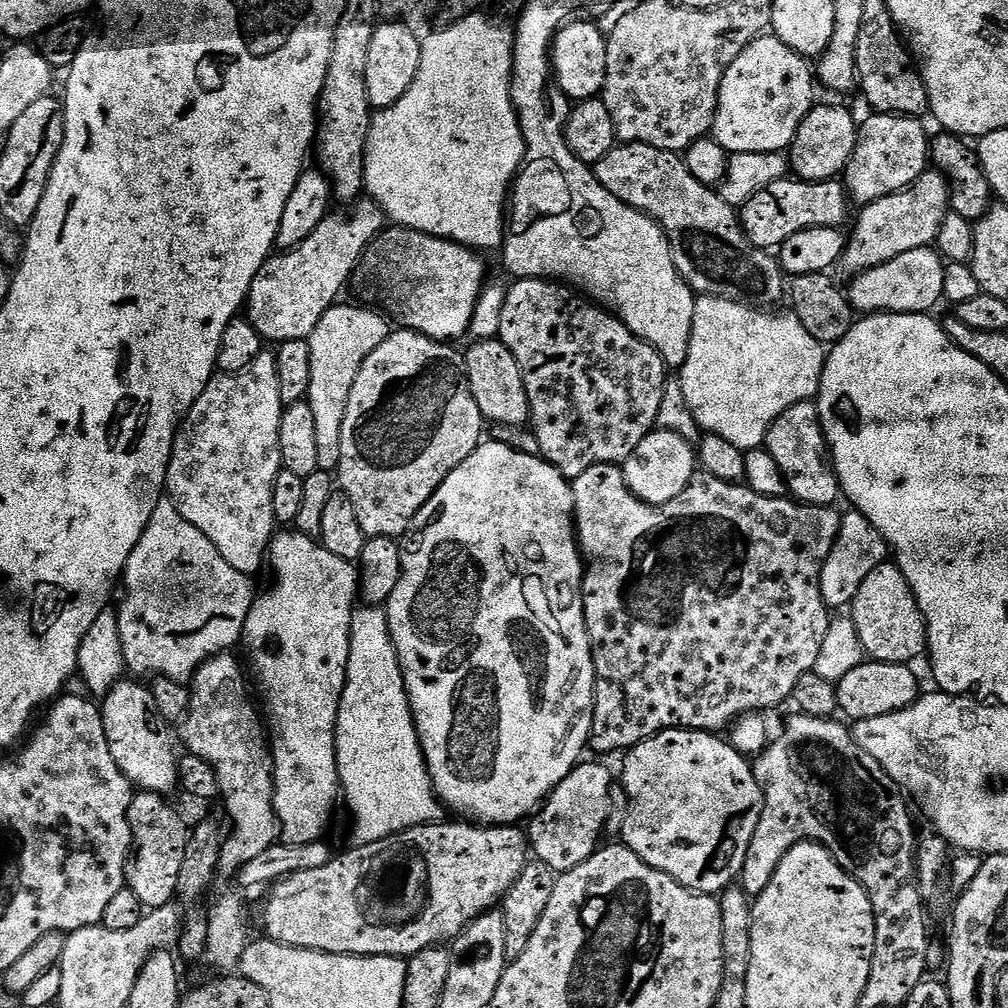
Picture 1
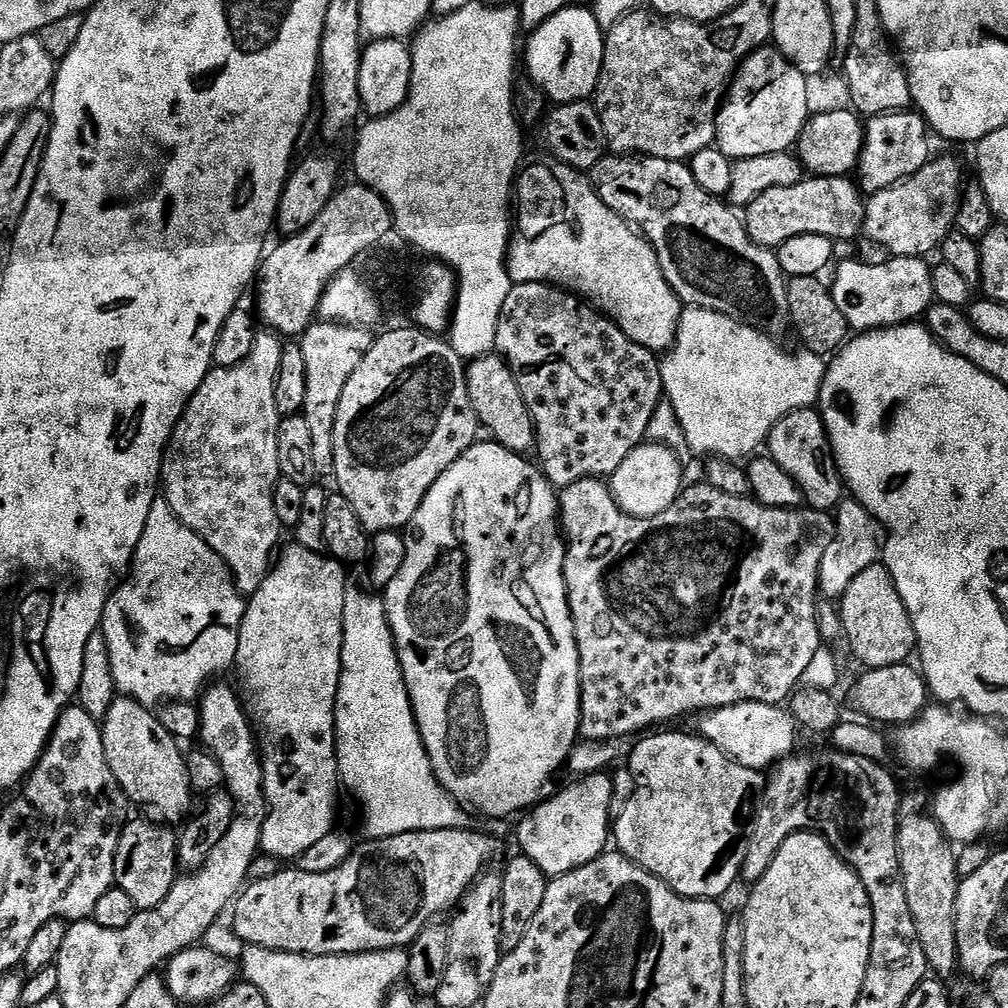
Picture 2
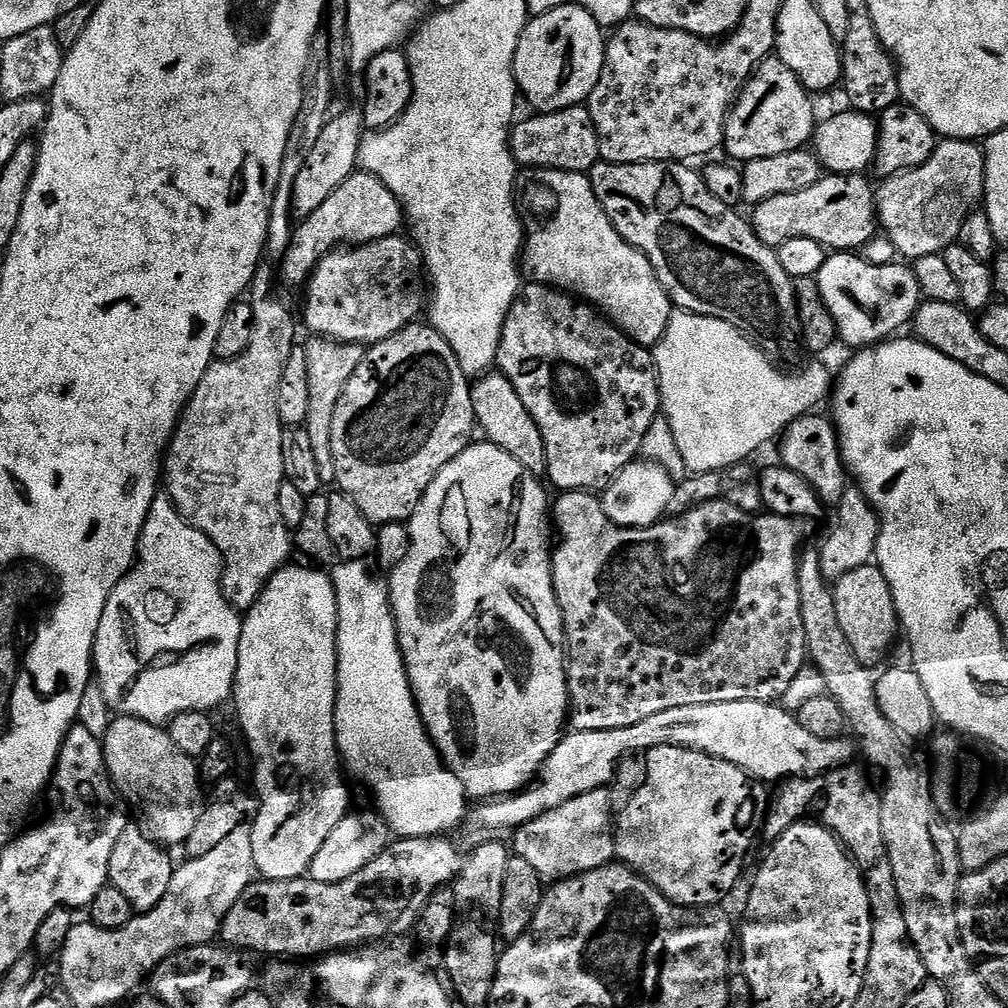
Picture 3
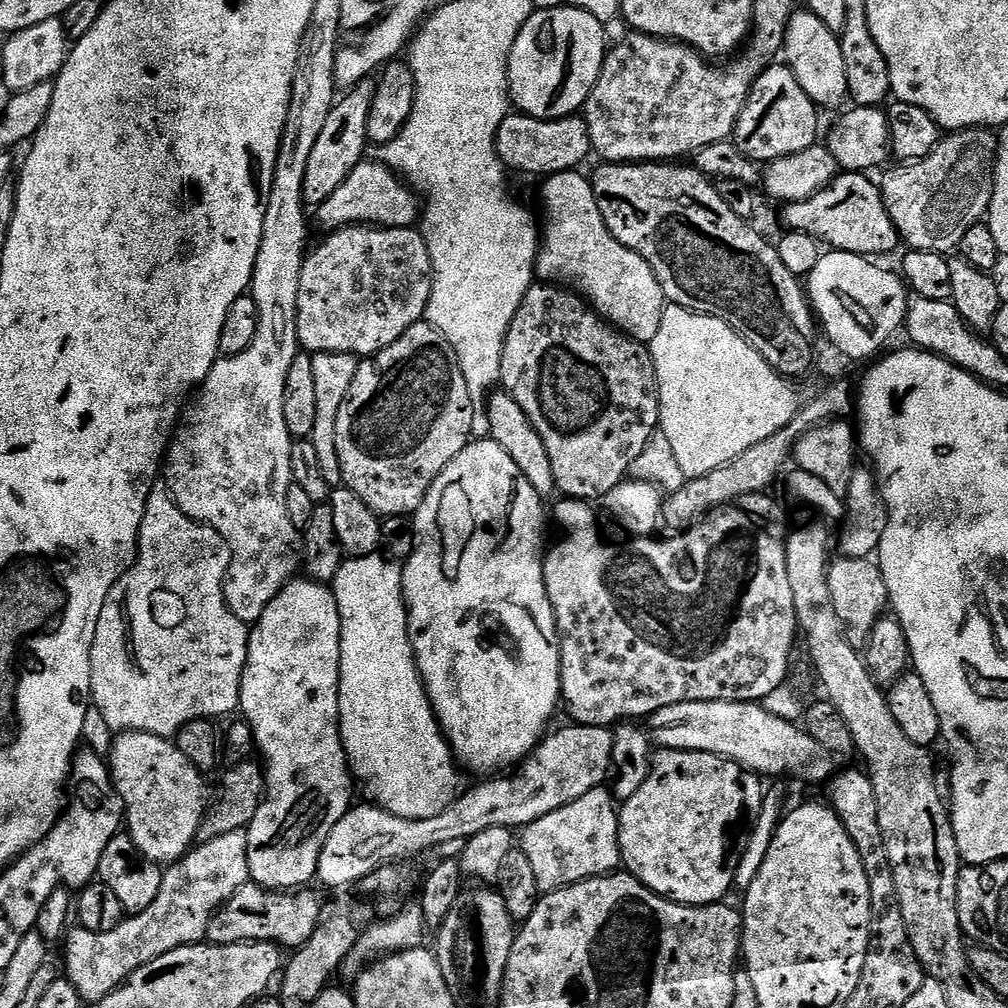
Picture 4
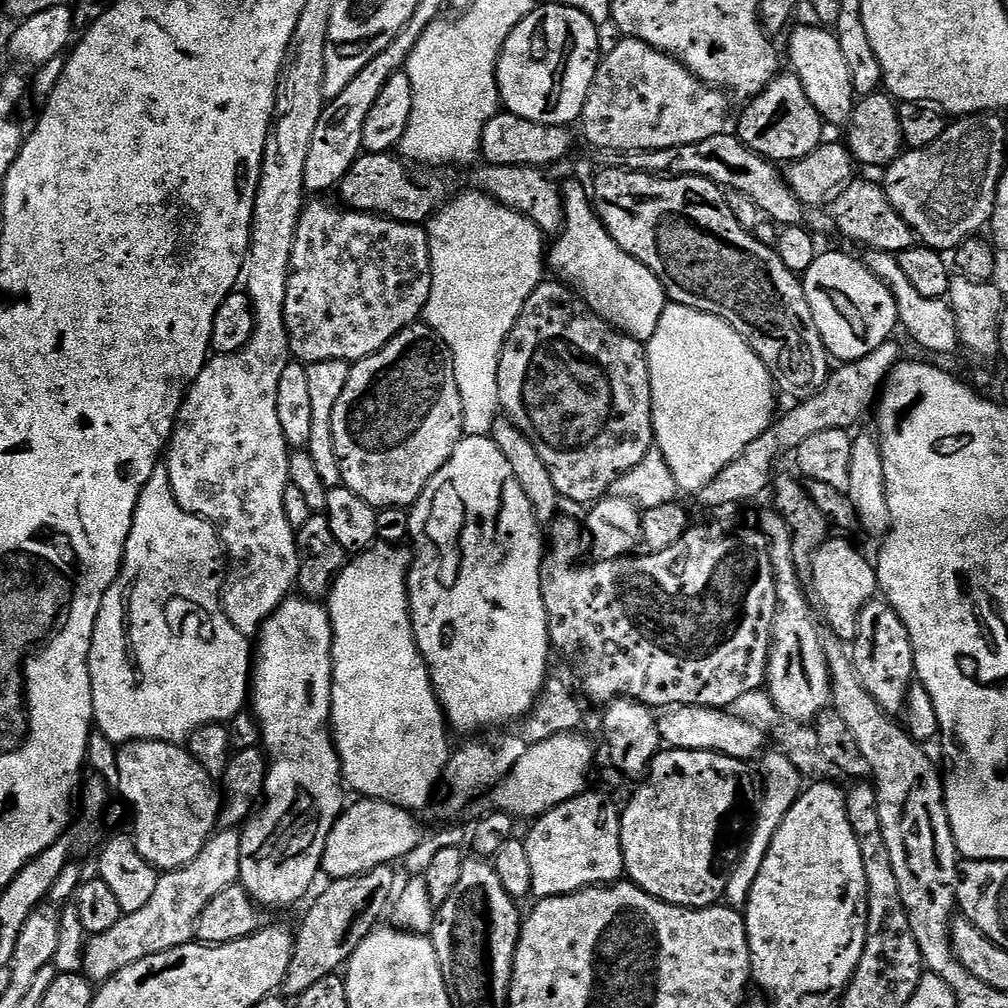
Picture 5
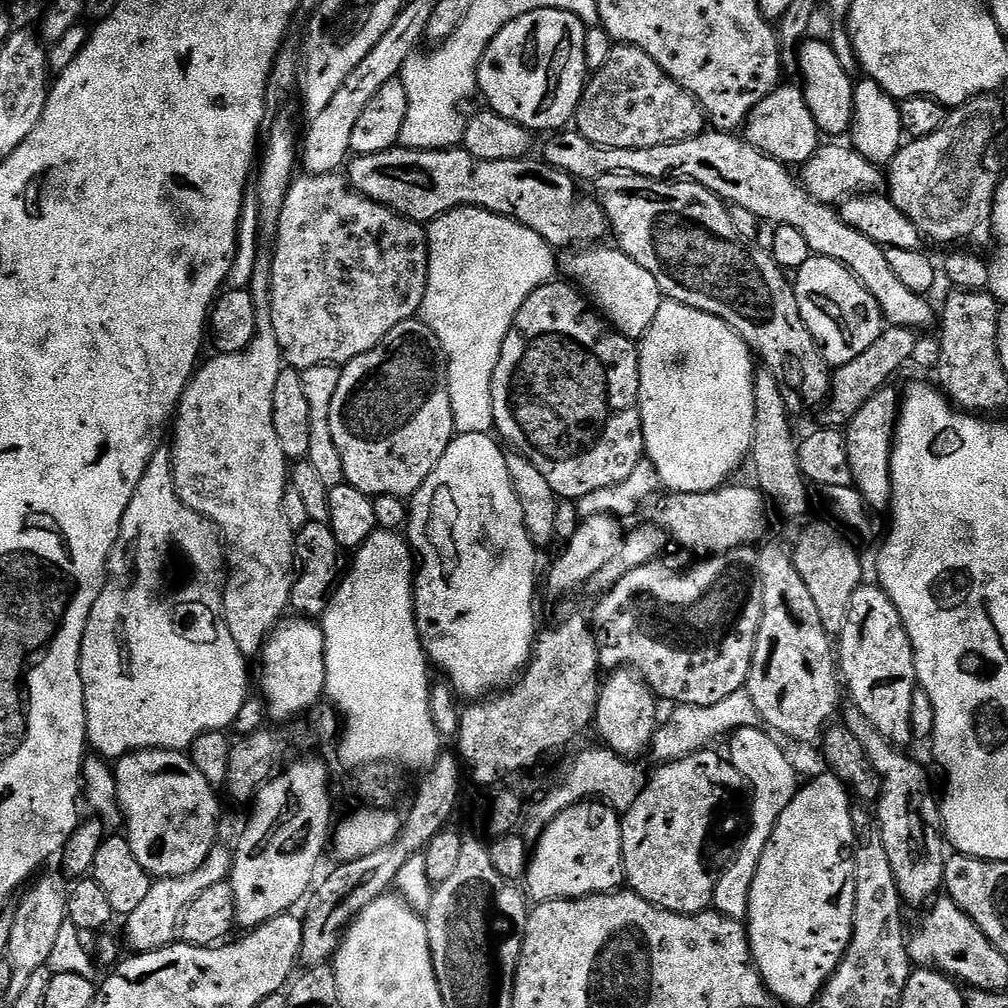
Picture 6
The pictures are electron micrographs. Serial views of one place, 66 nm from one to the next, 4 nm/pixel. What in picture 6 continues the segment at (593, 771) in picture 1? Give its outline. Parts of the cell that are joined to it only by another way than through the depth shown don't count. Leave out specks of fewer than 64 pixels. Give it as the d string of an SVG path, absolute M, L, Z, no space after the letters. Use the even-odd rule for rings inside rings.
M581 802L562 810L544 828L544 833L535 841L528 861L526 892L533 901L577 900L583 896L597 896L603 892L617 891L625 883L624 859L622 858L621 813L603 802Z

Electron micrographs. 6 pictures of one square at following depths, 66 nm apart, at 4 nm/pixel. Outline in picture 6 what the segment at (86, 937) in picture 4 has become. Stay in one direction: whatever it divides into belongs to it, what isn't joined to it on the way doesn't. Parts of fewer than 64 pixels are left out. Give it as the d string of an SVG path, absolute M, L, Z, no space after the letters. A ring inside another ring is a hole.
M217 846L210 850L206 862L194 870L194 874L186 874L182 878L170 878L169 880L157 879L153 883L150 894L146 894L146 899L126 917L128 924L124 932L128 935L128 944L132 947L133 953L153 952L159 948L167 948L169 944L177 939L178 929L184 911L202 894L202 890L210 890L210 886L218 886L225 883L232 874L232 862L234 852L231 847L223 848Z

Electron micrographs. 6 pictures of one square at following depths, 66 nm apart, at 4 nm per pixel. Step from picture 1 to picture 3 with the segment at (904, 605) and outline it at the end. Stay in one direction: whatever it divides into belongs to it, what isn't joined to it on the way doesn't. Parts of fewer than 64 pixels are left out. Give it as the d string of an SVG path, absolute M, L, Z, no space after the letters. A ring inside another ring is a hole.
M863 564L861 568L850 570L850 574L840 577L834 584L838 626L850 642L850 650L863 664L876 666L887 654L896 640L896 632L901 631L900 616L896 613L892 591L882 570L875 564Z

